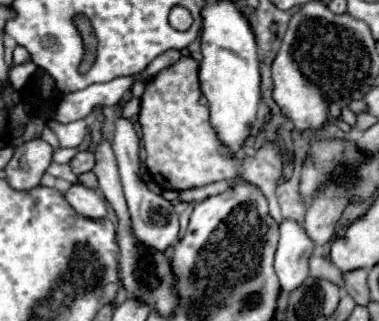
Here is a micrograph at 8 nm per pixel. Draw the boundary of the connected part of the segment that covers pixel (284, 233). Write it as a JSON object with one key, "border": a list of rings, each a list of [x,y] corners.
{"border":[[[296,221],[280,223],[280,241],[274,257],[274,271],[282,291],[290,293],[308,277],[308,259],[314,251],[312,239]]]}

